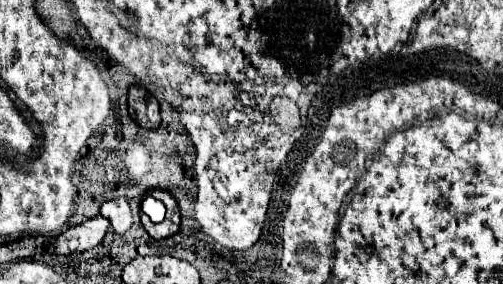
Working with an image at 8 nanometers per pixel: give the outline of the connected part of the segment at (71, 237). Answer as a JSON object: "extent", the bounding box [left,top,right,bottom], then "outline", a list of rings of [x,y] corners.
{"extent":[54,216,110,254],"outline":[[[94,216],[54,238],[54,252],[56,254],[78,254],[102,244],[110,222],[104,216]]]}

